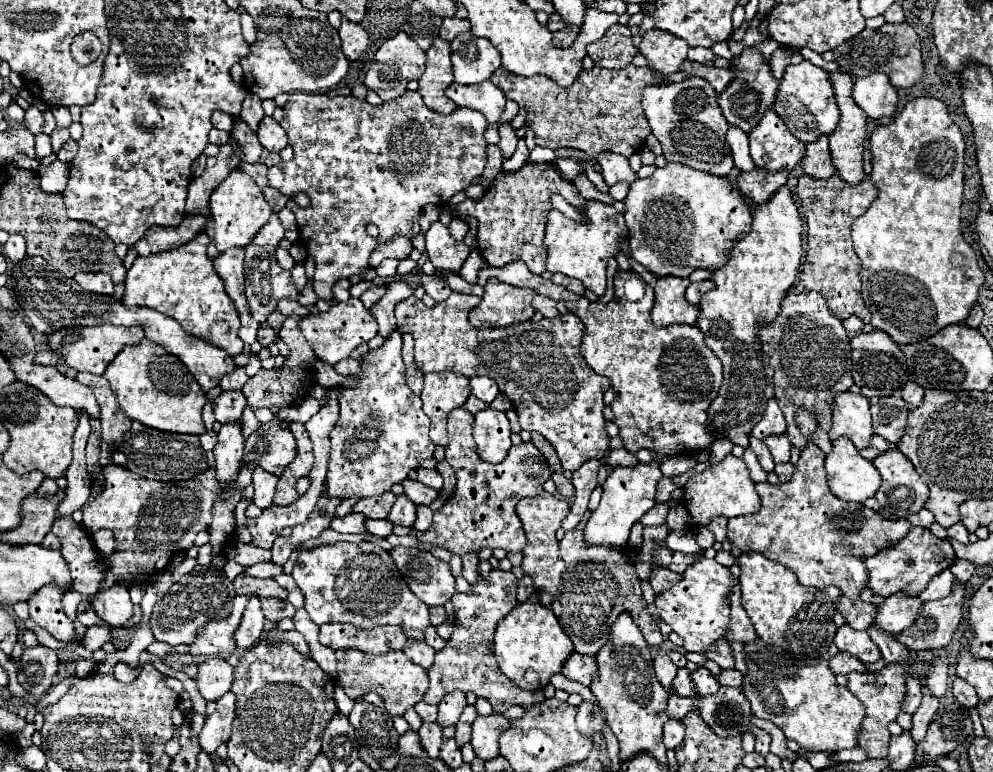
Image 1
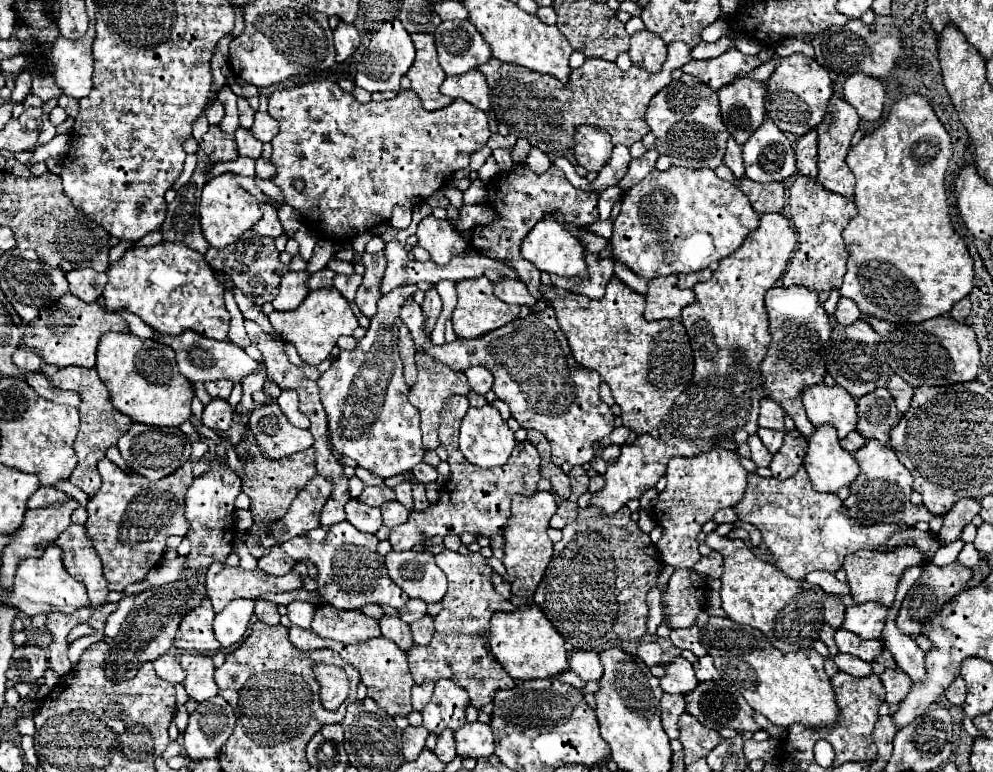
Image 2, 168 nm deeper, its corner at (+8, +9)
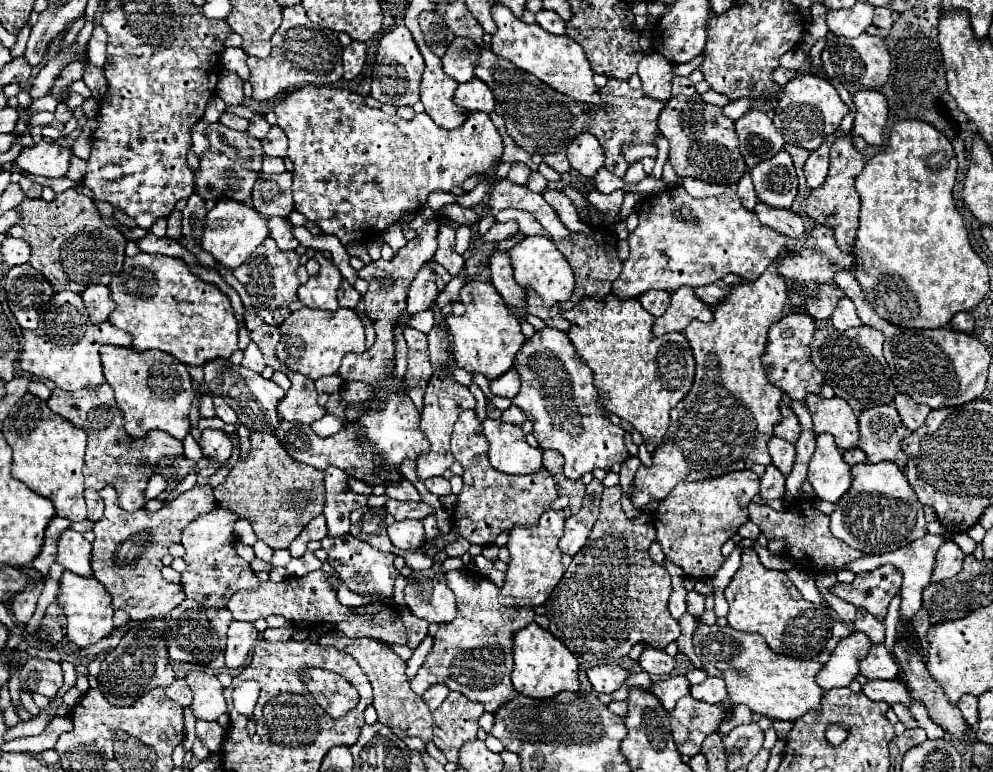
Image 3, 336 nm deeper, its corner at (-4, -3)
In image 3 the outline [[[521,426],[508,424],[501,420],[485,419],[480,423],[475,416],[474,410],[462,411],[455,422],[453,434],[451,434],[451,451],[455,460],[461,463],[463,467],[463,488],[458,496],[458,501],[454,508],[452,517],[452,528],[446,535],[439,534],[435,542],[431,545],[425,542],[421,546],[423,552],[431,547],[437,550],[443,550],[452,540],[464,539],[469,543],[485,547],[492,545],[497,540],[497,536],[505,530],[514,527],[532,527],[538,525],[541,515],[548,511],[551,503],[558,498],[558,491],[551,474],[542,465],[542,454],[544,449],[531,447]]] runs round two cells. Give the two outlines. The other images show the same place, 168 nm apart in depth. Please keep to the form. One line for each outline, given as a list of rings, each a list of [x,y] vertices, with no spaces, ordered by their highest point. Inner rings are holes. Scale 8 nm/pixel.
[[[474,410],[462,411],[455,422],[450,441],[453,456],[458,463],[461,463],[464,470],[463,488],[454,508],[450,532],[446,535],[439,534],[432,545],[425,542],[420,551],[426,552],[431,547],[443,550],[456,539],[464,539],[481,547],[492,545],[497,540],[497,536],[505,530],[538,525],[543,512],[548,511],[551,503],[558,498],[554,479],[545,468],[529,475],[510,476],[491,467],[482,423],[475,416]]]
[[[485,419],[482,432],[488,444],[491,467],[510,476],[529,475],[543,468],[544,449],[531,447],[521,426]]]

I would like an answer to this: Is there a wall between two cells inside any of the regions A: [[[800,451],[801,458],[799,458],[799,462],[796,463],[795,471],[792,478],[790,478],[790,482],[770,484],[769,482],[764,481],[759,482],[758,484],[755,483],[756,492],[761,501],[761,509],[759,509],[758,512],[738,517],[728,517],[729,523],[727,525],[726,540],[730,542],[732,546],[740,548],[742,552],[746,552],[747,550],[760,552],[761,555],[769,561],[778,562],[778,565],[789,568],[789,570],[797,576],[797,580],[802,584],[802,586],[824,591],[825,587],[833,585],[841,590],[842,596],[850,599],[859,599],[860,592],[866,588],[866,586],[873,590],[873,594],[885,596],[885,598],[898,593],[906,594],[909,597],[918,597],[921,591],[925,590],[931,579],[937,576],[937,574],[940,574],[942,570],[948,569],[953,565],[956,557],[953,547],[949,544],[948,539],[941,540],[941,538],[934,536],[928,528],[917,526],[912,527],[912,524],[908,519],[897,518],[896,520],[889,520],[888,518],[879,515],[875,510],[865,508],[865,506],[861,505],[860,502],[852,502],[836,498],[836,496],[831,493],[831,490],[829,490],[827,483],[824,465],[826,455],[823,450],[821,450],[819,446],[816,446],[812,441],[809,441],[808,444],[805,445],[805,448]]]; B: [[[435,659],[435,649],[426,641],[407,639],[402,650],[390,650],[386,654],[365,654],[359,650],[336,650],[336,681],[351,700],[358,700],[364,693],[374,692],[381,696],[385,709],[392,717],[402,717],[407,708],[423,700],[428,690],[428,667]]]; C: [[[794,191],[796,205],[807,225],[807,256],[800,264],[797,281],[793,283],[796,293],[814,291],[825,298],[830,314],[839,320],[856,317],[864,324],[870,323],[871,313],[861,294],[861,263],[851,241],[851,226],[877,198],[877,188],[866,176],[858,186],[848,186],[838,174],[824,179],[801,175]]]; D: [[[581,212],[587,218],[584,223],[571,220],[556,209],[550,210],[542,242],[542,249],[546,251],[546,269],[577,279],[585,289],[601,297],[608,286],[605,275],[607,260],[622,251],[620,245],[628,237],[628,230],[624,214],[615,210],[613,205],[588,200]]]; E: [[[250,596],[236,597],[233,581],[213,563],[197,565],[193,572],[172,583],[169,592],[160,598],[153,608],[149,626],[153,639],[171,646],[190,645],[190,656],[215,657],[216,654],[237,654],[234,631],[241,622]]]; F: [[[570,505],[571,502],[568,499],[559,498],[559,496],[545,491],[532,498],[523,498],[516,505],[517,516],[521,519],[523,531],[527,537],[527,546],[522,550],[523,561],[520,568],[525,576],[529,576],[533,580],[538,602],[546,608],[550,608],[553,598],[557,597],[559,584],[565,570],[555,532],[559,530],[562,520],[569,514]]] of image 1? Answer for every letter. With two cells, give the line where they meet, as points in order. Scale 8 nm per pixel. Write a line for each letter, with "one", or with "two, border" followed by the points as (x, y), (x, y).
A: two, border (912, 527), (902, 539), (879, 553), (868, 556), (863, 561), (867, 573), (866, 585)
B: two, border (402, 650), (412, 661), (418, 663), (427, 671)
C: one
D: one
E: two, border (235, 596), (230, 613), (224, 618), (206, 621), (196, 631), (196, 637), (189, 644)
F: one

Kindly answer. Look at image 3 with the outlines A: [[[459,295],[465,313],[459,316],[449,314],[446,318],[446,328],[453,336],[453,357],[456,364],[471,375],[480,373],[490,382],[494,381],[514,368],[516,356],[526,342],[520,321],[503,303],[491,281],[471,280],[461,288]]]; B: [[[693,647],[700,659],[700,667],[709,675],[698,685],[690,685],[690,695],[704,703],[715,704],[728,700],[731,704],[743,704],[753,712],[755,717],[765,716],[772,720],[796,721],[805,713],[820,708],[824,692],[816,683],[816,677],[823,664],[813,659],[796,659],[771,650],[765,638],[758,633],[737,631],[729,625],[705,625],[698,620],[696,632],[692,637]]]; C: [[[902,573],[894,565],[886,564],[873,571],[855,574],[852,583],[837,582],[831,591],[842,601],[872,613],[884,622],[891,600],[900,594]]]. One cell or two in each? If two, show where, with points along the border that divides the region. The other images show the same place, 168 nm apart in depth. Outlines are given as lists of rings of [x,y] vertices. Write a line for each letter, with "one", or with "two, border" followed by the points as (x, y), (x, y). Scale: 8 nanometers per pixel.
A: one
B: two, border (709, 676), (718, 676), (724, 682), (728, 699)
C: one

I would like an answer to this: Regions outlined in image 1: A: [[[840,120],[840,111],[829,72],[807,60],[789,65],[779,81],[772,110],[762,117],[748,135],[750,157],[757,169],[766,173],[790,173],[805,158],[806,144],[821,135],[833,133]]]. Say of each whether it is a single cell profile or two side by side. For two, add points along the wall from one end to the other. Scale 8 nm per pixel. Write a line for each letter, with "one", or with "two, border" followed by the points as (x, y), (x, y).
A: two, border (771, 111), (774, 111), (782, 119), (786, 127), (805, 144)

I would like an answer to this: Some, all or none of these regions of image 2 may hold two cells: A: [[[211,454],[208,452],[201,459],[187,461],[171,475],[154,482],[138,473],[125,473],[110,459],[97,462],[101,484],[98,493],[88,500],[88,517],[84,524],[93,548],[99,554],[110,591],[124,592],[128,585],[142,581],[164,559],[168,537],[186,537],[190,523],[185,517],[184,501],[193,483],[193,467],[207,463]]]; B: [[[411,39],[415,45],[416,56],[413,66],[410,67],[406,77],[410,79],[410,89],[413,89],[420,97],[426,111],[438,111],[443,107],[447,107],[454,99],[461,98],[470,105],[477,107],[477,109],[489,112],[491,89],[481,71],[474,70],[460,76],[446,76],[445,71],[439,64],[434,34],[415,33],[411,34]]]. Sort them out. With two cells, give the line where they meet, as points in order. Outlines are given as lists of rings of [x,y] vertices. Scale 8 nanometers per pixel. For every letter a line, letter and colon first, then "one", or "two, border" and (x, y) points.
A: one
B: two, border (446, 76), (440, 83), (439, 90), (453, 99)

